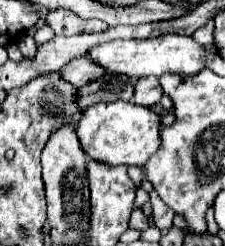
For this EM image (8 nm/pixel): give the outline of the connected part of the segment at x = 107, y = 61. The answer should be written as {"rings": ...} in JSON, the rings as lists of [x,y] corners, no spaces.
{"rings":[[[165,34],[159,38],[147,40],[115,40],[101,44],[99,48],[91,48],[89,56],[107,68],[109,72],[127,74],[131,78],[145,78],[145,76],[163,76],[163,74],[181,74],[181,76],[195,76],[205,70],[205,54],[207,50],[199,46],[191,36],[181,34]]]}

